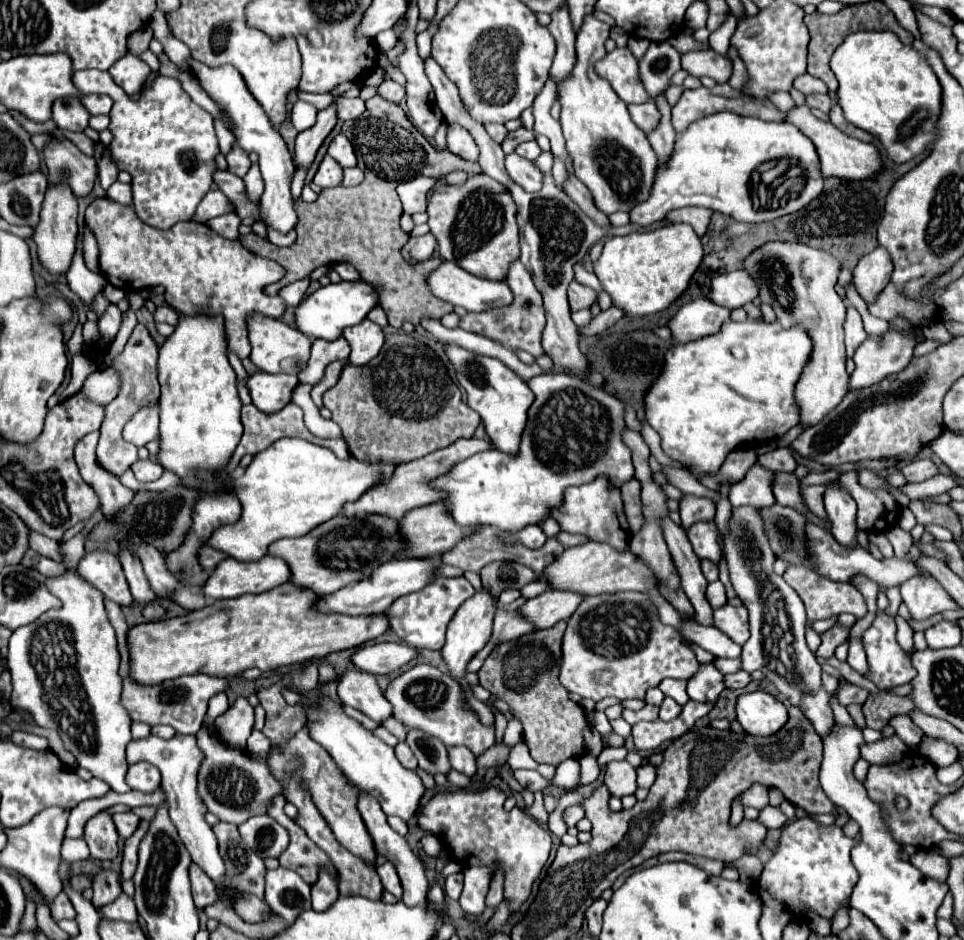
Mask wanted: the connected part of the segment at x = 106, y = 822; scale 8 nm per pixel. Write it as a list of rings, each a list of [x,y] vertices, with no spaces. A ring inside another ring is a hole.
[[[98,812],[86,822],[84,840],[88,842],[92,858],[114,860],[118,856],[118,832],[108,812]]]

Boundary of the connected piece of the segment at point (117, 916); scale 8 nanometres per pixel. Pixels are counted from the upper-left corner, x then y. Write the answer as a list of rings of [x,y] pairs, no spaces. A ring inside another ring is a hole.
[[[124,892],[120,894],[118,900],[106,904],[106,906],[100,910],[100,914],[102,914],[104,918],[108,918],[108,920],[128,920],[126,916],[130,916],[130,922],[136,922],[136,918],[138,918],[138,912],[136,912],[136,906],[134,906],[132,898],[126,896]]]

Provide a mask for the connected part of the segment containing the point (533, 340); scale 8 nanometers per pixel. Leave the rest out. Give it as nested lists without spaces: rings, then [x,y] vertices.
[[[520,260],[512,262],[508,268],[508,286],[514,290],[514,306],[504,306],[498,310],[486,310],[482,314],[464,314],[460,318],[460,328],[468,332],[476,332],[482,336],[488,336],[490,340],[502,342],[508,348],[520,348],[530,352],[532,356],[542,356],[544,350],[540,346],[542,330],[544,330],[544,308],[542,308],[542,296],[536,290],[530,272],[522,266]]]

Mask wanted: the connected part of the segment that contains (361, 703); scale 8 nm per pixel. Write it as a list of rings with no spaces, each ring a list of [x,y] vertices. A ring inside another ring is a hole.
[[[360,670],[344,672],[338,680],[338,696],[344,706],[352,706],[368,714],[378,724],[392,716],[390,702],[386,702],[372,674],[366,674]]]

